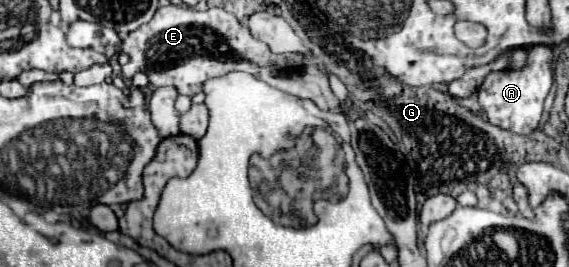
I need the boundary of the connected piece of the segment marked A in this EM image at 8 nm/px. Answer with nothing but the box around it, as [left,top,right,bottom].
[478,45,552,135]

